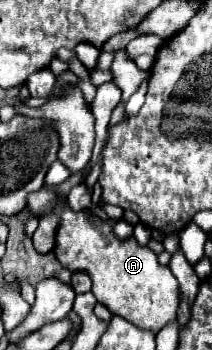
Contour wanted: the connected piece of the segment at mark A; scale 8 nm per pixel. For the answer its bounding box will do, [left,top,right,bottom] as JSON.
[25,185,179,333]

